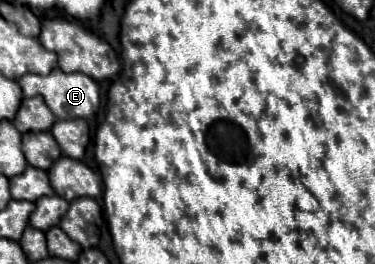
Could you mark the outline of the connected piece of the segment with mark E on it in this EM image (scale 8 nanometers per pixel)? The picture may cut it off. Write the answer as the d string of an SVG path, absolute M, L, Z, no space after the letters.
M54 68L48 76L40 76L40 74L24 74L18 84L22 86L22 92L26 98L34 98L34 96L42 96L46 106L60 118L90 118L98 112L100 106L100 94L98 94L98 84L80 72L74 74L66 74L60 68Z

